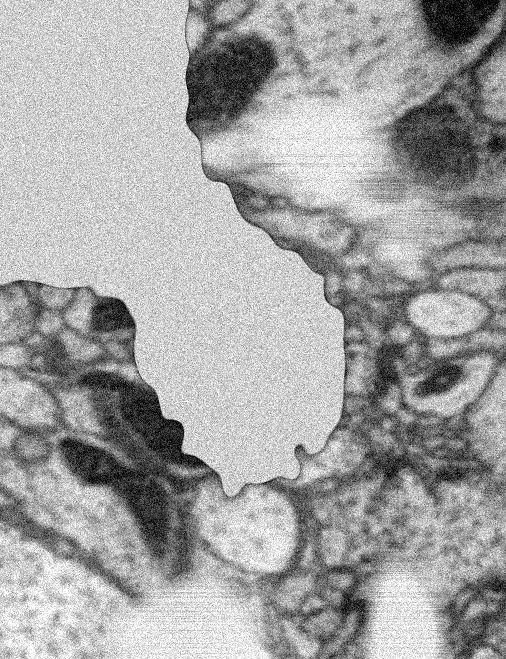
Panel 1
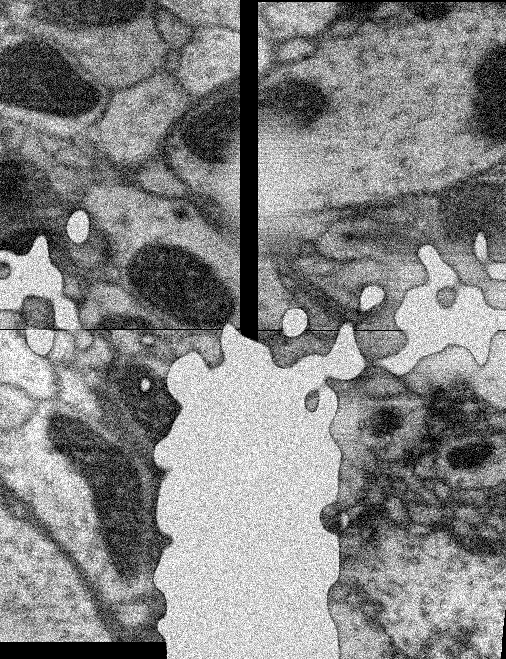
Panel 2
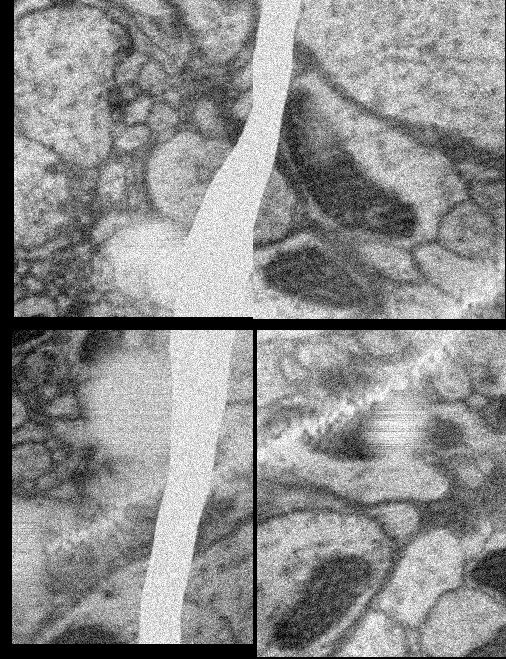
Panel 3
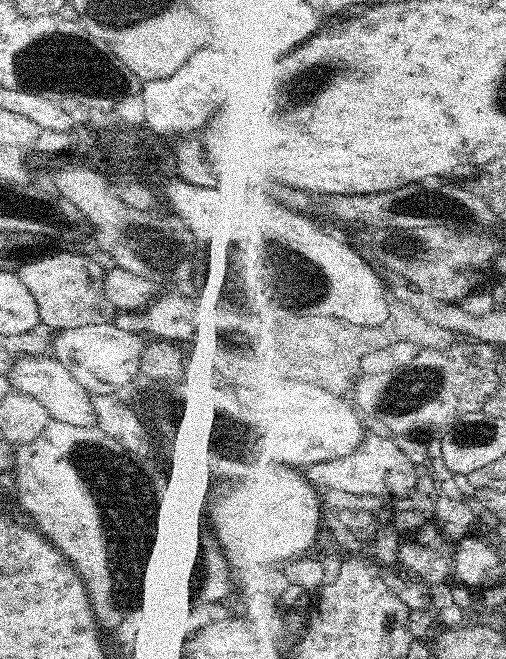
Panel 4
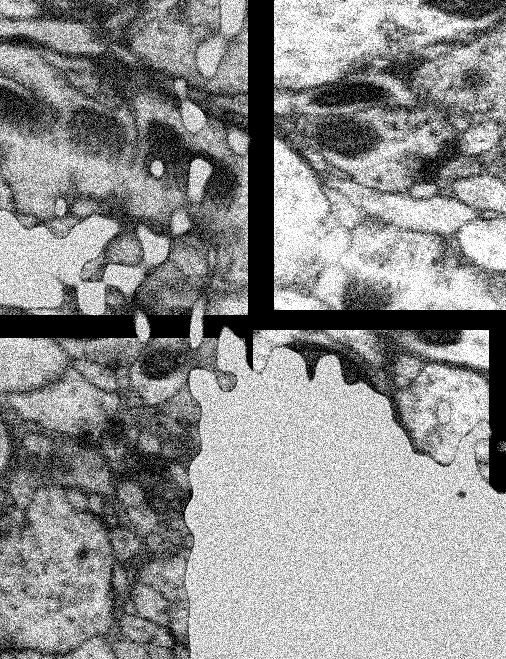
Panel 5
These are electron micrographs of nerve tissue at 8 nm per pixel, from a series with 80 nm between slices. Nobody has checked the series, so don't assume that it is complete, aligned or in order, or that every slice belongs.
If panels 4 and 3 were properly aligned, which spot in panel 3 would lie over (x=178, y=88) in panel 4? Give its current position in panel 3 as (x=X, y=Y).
(x=434, y=586)

